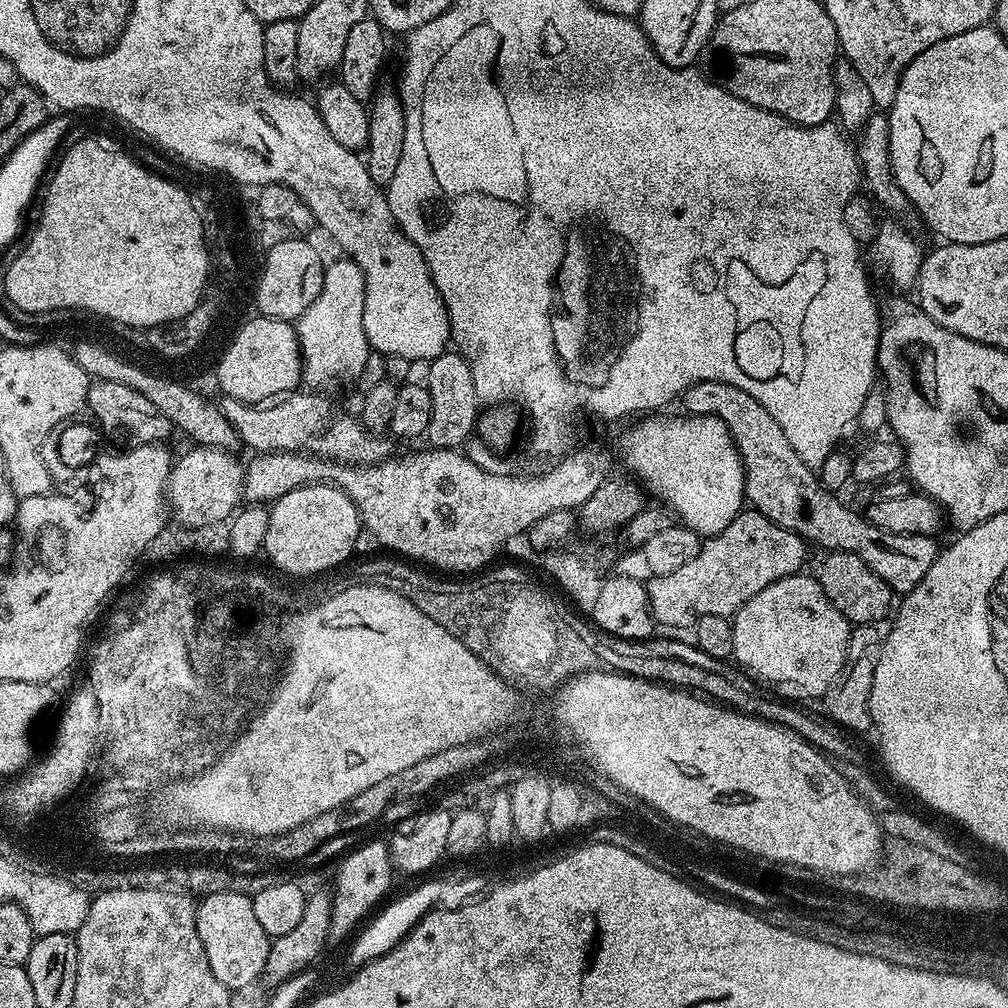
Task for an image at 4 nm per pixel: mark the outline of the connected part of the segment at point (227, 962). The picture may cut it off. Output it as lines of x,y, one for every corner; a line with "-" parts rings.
219,892
203,897
196,910
196,929
198,938
202,938
202,950
206,950
206,962
210,962
210,970
214,970
214,978
218,978
218,982
222,982
230,990
244,990
247,989
244,988
247,984
252,984
255,980
257,983
263,977
270,938
254,915
251,896

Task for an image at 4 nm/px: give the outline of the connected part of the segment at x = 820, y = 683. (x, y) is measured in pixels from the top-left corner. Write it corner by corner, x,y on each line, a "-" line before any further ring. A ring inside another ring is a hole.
797,574
787,576
762,590
754,598
744,601
740,611
732,620
734,630
734,650
732,656
744,670
764,672
764,676
776,680
793,680
794,686
808,688
808,692
817,692
823,697
824,691
834,682
842,670
848,639
852,637
852,628
848,620
840,613
838,606
826,598
819,579
815,575

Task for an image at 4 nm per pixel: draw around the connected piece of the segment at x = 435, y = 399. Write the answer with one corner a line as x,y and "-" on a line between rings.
446,350
441,356
435,356
427,368
426,387
432,407
426,433
427,443
432,446
460,446
468,435
476,432
476,421
482,411
478,390
474,390
474,374
468,361
456,350

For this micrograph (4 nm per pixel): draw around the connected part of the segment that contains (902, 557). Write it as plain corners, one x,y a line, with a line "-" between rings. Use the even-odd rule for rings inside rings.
707,380
691,384
682,393
683,400
685,413
698,416
717,416
728,428
728,432
736,444
736,449
740,452
740,461
744,464
744,494
747,503
755,511
770,518
770,522
791,532
797,532
804,537
805,541
811,542
813,545
815,545
814,543
821,544
824,550
858,554
858,558
862,558
862,562
866,562
866,566
870,566
870,570
874,570
874,574
878,574
878,578
882,578
882,582
886,582
892,587
893,593
912,592
914,586
918,586
918,582
922,582
922,578
926,578
926,570
930,570
930,566
938,555
938,547
936,548
935,544
937,541
931,536
887,532
868,523
863,515
855,516
850,509
843,508
839,500
841,497
822,487
819,479
814,475
813,469
805,466
802,458
798,458
794,446
790,446
790,438
786,438
786,434
782,434
782,426
778,426
778,422
774,422
774,418
770,418
770,414
766,414
766,410
762,410
762,406
758,402
754,402
754,398
750,398
750,394
746,394
746,390
738,390
738,386
730,386
726,382

